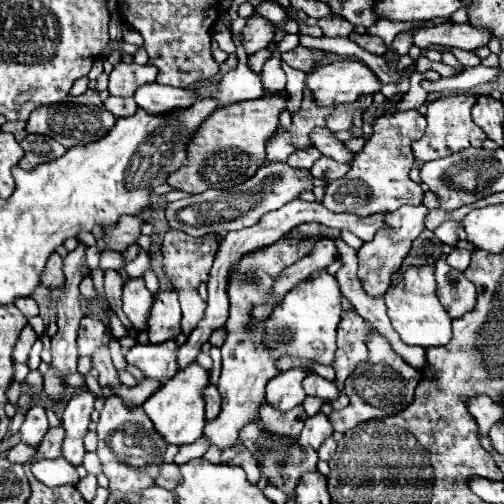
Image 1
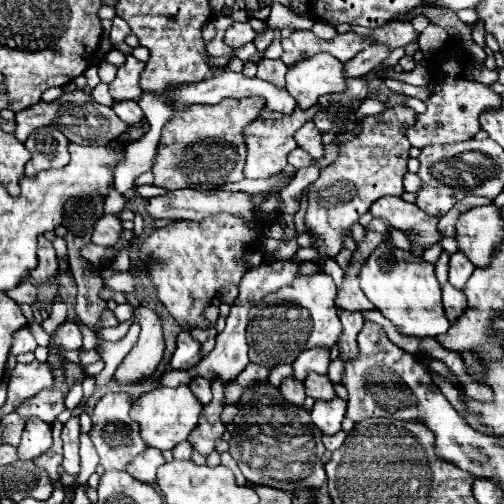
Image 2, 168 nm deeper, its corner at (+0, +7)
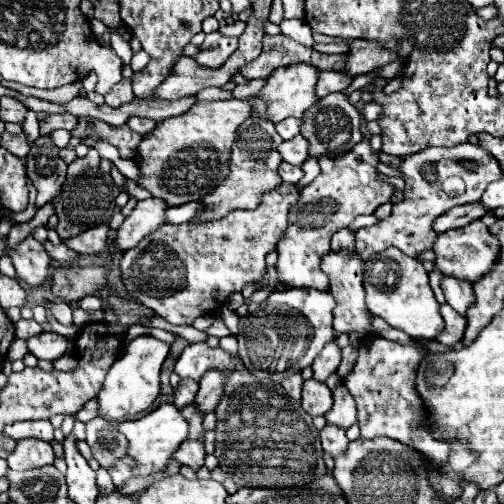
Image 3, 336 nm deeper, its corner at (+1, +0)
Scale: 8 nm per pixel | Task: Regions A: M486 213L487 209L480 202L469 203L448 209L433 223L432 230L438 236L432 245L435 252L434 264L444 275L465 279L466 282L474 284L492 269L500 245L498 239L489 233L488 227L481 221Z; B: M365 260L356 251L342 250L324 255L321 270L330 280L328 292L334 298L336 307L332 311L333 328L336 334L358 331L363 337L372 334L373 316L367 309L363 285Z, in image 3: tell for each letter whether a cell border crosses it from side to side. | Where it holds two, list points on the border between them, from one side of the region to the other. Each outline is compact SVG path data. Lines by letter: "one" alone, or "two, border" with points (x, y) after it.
A: two, border (480, 220), (472, 220), (463, 226), (450, 228), (437, 235)
B: one

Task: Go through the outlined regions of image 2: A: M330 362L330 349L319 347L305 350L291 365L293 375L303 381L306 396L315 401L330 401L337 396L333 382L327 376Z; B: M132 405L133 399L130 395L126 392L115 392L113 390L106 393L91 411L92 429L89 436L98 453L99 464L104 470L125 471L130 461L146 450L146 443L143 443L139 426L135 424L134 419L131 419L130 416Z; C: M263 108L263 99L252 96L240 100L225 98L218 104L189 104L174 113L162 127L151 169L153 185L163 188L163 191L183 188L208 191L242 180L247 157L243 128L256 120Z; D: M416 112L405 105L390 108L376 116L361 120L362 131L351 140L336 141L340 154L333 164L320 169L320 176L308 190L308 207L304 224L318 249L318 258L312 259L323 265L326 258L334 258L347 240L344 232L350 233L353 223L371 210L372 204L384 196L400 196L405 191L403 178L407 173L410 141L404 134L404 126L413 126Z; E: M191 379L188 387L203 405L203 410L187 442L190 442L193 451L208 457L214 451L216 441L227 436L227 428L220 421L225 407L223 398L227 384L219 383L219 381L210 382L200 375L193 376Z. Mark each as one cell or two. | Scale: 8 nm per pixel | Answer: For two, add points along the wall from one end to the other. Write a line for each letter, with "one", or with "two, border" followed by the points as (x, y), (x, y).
A: two, border (326, 375), (311, 371), (303, 381)
B: one
C: one
D: one
E: two, border (211, 382), (211, 399), (203, 405)

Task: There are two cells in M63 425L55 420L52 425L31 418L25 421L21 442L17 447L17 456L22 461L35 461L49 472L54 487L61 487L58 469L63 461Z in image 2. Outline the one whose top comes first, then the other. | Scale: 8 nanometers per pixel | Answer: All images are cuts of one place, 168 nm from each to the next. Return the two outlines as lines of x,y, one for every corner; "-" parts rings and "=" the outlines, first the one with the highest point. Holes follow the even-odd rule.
31,418
25,421
17,456
22,461
37,461
53,444
51,425
=
55,420
51,425
51,431
53,436
53,444
49,448
49,451
35,461
37,466
41,466
49,472
49,475
53,479
54,487
61,487
60,475
58,475
58,469
63,461
63,440
61,439
61,430
63,425
58,420

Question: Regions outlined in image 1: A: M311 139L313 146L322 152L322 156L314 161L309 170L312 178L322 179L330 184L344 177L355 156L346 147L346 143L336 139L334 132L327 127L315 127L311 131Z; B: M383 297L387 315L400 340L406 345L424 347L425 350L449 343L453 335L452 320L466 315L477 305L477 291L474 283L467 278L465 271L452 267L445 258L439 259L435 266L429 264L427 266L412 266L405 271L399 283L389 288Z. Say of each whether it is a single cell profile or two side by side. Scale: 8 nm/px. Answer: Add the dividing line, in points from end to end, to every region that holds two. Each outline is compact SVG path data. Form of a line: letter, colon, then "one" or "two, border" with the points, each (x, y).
A: two, border (322, 155), (327, 155), (338, 161), (350, 164)
B: two, border (435, 266), (434, 278), (437, 298), (452, 319)

